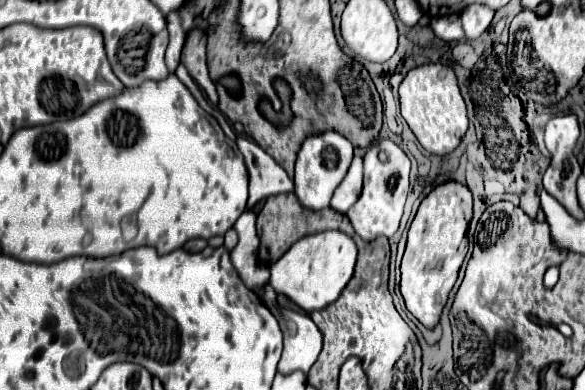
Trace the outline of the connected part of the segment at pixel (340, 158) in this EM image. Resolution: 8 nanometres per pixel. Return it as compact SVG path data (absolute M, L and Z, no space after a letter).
M325 131L319 135L307 137L299 149L297 165L295 165L295 195L299 203L313 211L329 207L331 195L335 187L341 183L341 179L345 177L351 165L351 159L353 159L353 145L345 135L337 131Z

